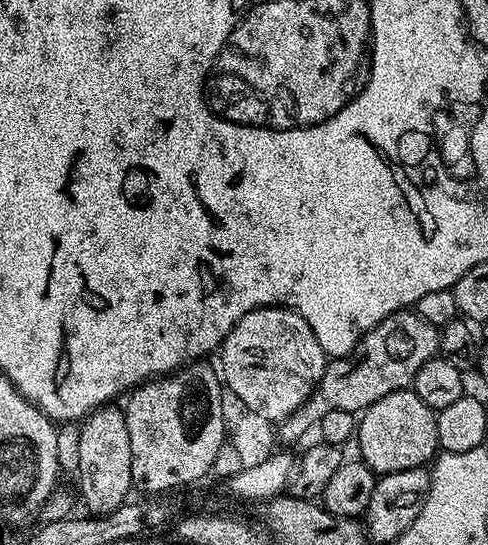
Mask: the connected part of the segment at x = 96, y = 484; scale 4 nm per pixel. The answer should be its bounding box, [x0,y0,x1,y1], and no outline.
[78,406,132,516]

